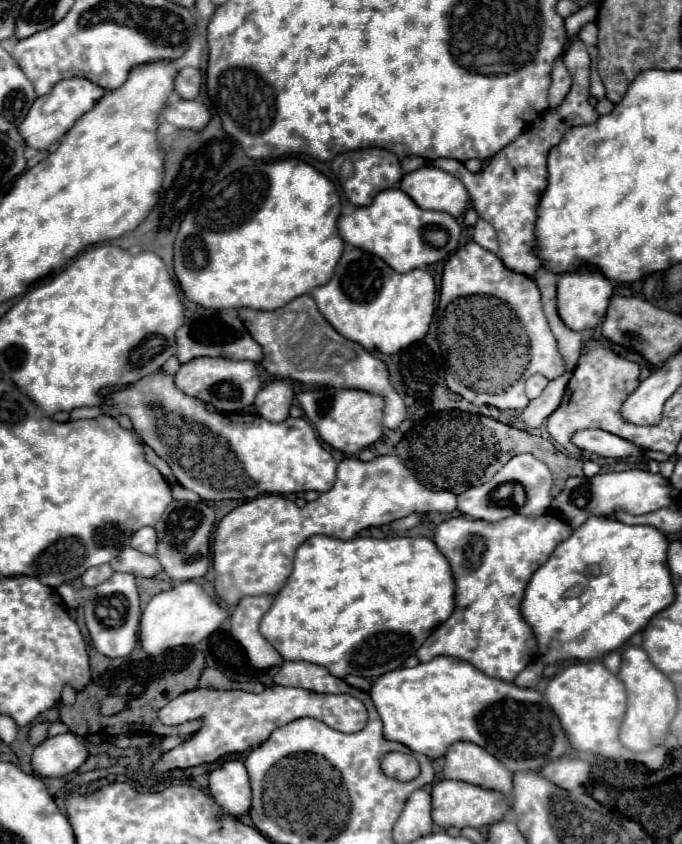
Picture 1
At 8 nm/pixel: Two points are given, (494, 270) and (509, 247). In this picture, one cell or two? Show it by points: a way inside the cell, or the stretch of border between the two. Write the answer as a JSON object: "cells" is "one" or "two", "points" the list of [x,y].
{"cells":"two","points":[[497,254],[497,256],[502,260],[502,263],[508,269],[516,271],[516,273],[523,273],[524,275],[528,275],[528,277],[533,278]]}

